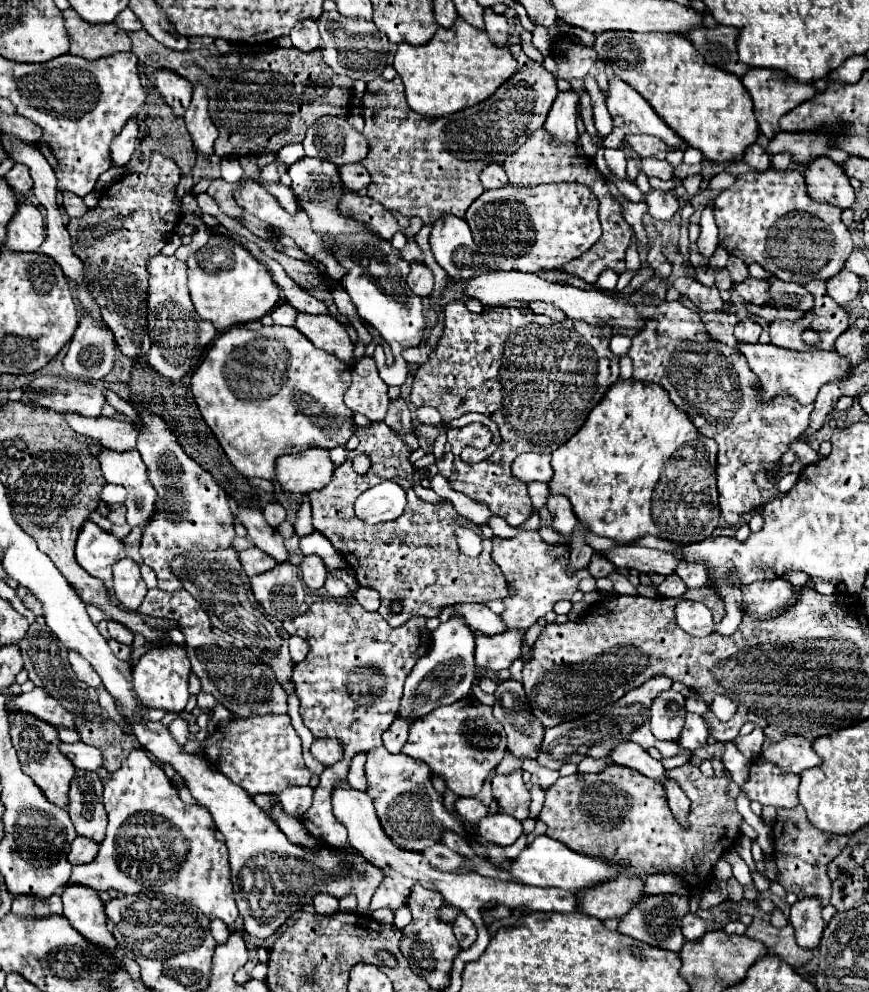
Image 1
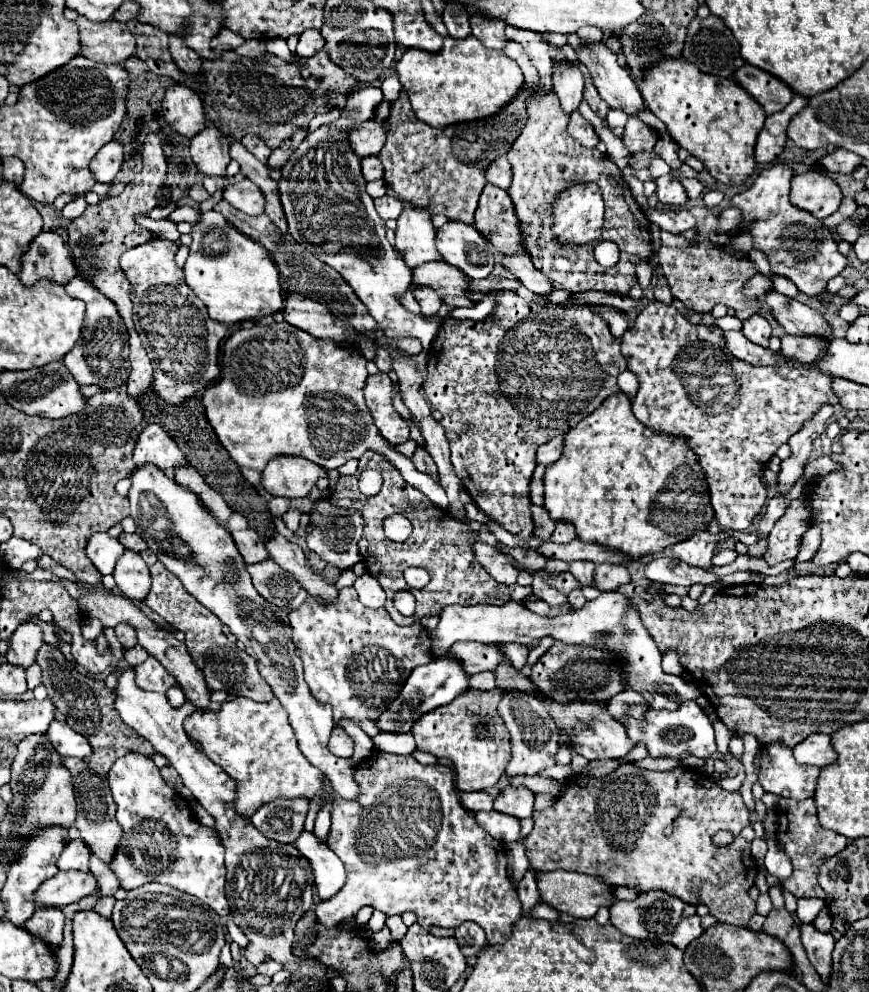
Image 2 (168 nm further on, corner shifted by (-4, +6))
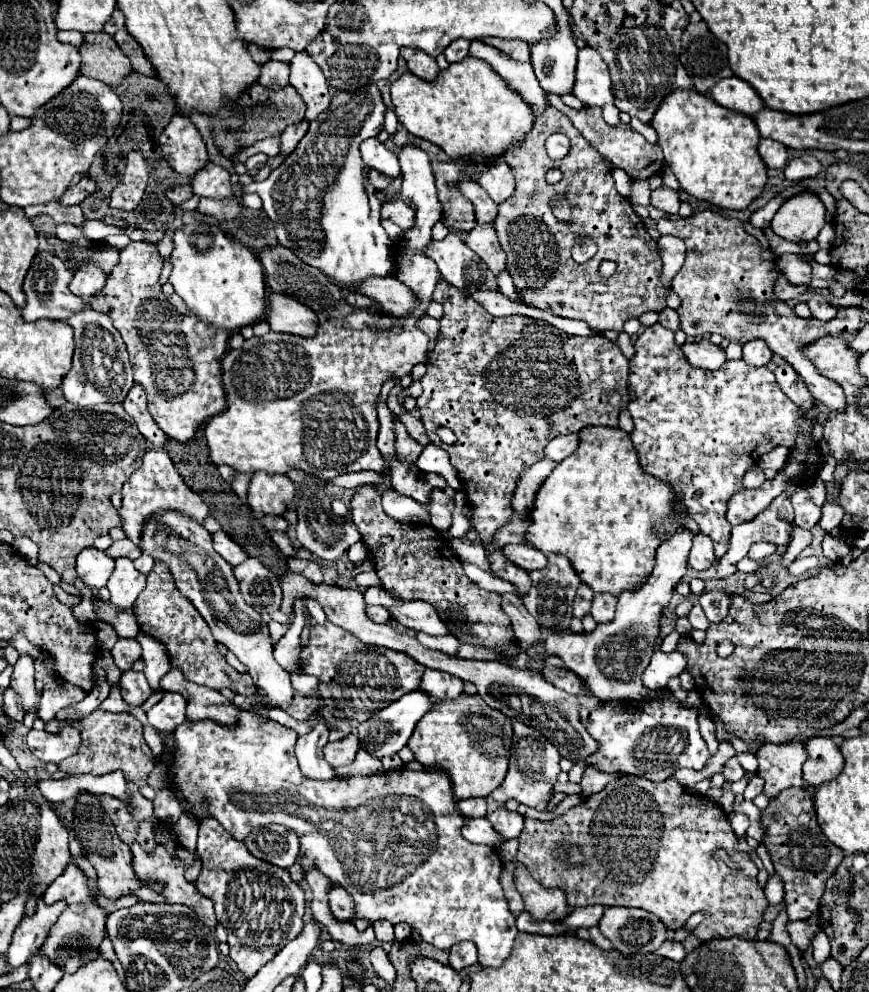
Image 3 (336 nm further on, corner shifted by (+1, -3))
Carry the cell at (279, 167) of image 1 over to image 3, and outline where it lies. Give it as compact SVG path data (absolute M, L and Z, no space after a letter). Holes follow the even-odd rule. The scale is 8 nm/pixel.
M304 118L302 122L298 122L296 126L288 126L284 132L282 132L282 152L280 154L290 154L294 148L296 148L296 144L302 140L302 136L306 134L306 130L308 130L308 120Z

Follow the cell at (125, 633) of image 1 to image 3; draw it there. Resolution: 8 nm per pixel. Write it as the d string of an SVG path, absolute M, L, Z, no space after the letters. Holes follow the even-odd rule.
M120 638L114 648L110 650L116 666L122 672L128 672L132 668L132 664L142 656L142 648L134 638Z

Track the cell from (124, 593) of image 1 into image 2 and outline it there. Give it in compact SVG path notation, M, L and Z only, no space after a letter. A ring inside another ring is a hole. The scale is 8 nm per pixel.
M133 551L123 553L123 557L115 565L113 577L123 595L131 601L143 601L151 589L149 567L141 559L141 555Z

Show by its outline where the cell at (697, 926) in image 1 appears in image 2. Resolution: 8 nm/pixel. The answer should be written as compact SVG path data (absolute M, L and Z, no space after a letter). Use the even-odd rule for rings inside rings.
M693 915L693 917L685 917L679 925L677 925L677 929L675 929L675 933L673 933L673 943L675 943L675 947L679 947L679 949L685 949L693 939L697 939L699 935L703 933L703 927L701 927L701 917L699 915Z

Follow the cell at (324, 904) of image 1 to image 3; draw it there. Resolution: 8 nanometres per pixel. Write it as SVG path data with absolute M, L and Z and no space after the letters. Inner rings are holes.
M336 884L330 890L330 910L332 910L332 916L340 922L354 920L354 900L344 888Z

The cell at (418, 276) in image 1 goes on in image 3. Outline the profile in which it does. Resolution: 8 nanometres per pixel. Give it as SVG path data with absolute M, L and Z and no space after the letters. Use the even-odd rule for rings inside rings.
M424 316L424 318L420 318L420 330L424 330L430 340L438 340L438 336L440 336L440 322L430 318L430 316Z

